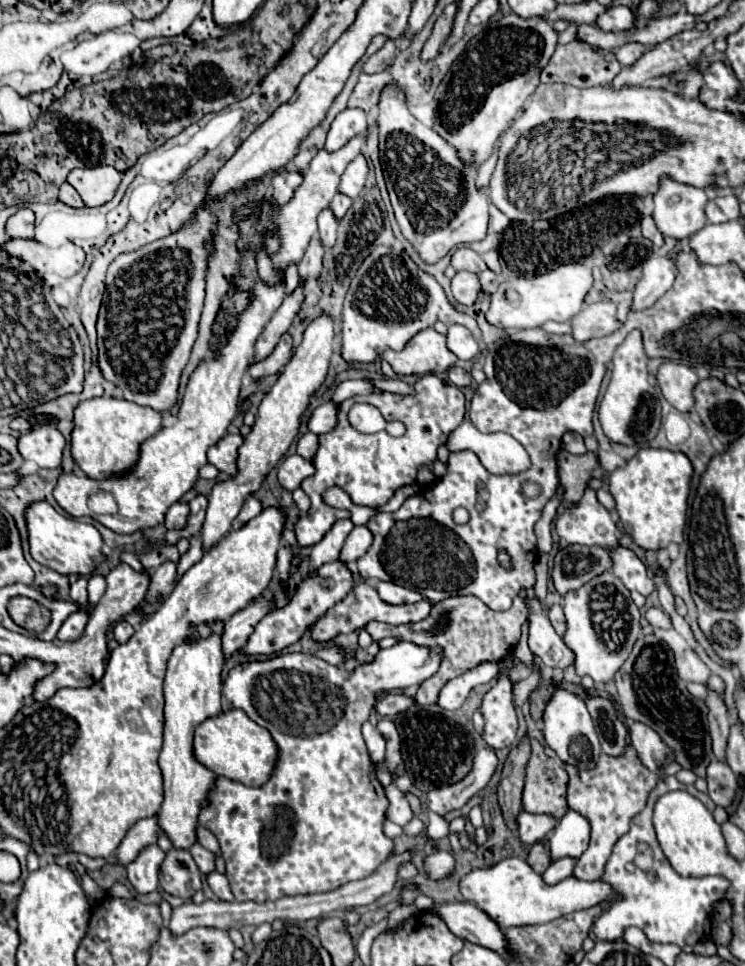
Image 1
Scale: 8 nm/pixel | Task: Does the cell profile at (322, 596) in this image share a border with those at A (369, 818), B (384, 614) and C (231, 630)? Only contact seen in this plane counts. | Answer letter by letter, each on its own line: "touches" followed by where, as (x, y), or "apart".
A: touches (271, 655)
B: touches (334, 605)
C: touches (255, 626)

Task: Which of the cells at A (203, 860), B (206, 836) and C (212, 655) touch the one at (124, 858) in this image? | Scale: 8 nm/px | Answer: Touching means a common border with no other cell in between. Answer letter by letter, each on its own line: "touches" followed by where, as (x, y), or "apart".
A: apart
B: apart
C: touches (158, 825)

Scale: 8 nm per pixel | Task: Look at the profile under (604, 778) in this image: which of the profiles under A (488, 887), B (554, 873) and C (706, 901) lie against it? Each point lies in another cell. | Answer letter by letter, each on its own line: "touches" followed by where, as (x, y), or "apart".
A: touches (584, 880)
B: touches (573, 867)
C: touches (627, 830)

